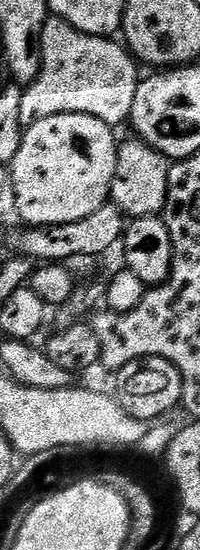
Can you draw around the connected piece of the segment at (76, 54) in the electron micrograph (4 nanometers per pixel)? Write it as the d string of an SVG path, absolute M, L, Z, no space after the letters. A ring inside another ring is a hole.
M50 18L42 26L42 38L40 39L40 57L42 58L42 66L40 67L40 73L38 78L24 88L24 97L22 98L22 118L20 119L21 124L27 126L38 122L42 118L50 118L54 114L86 114L87 116L93 116L98 118L102 122L113 126L119 126L120 123L127 121L132 114L132 107L134 106L134 94L138 94L138 86L142 79L141 69L138 67L137 61L134 59L131 52L128 51L127 47L123 43L117 42L115 39L106 36L91 36L86 34L82 30L78 30L74 26L70 26L65 20L59 18Z

